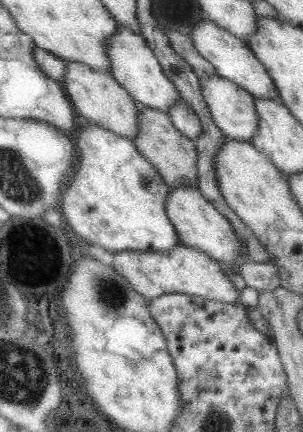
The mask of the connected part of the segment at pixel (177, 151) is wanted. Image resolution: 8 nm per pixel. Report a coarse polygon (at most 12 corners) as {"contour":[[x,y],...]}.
{"contour":[[142,105],[136,144],[172,187],[199,187],[196,140]]}

